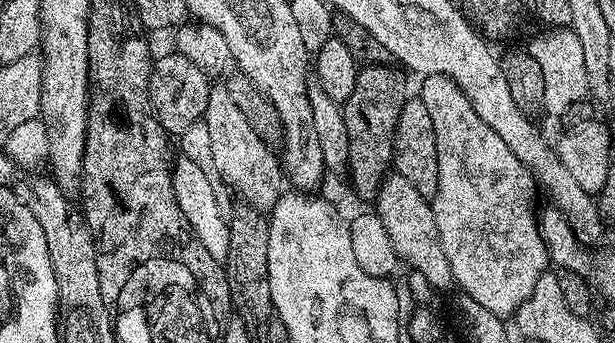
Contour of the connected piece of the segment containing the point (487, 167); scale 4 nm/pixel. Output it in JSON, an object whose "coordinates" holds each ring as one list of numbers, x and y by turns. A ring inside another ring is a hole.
{"coordinates":[[429,74,422,79,422,82,421,97,425,108,429,108,429,117,433,120,433,132,437,136,437,192,434,198,430,199,430,204,433,208,433,216,437,220,437,236,441,236,441,248,445,248,445,256,449,256,449,266,455,277,454,285,460,286,466,297,477,300,477,304,481,304,481,308,489,308,489,312,493,312,501,319,510,319,519,311,521,304,525,304,525,300,529,300,533,288,537,288,537,280,541,280,541,276,548,273,549,270,547,246,542,232,539,230,537,207,535,208,537,183,527,165,521,160,517,160,517,156,511,151,509,144,505,144,505,140,501,140,501,136,497,136,497,132,493,132,493,128,489,128,489,124,485,124,485,120,481,120,481,116,477,114,473,104,464,96,461,88,452,78,446,78,444,74]]}

